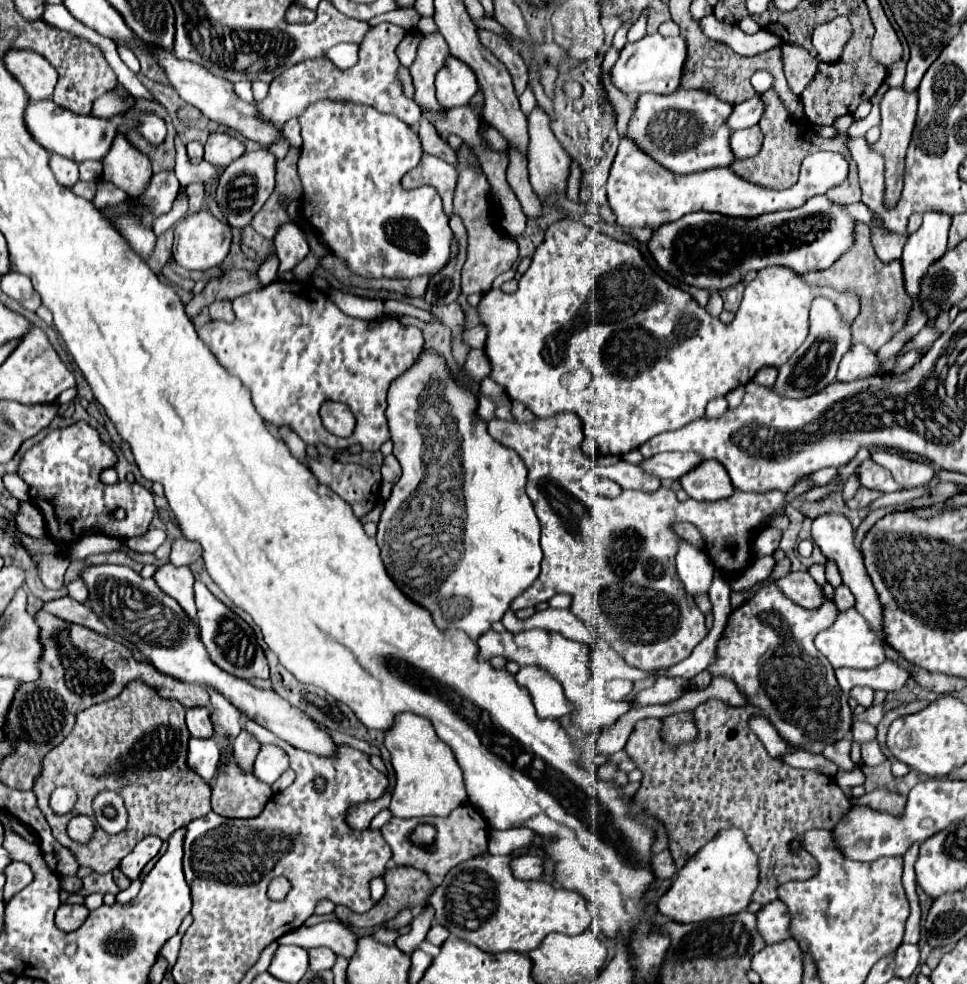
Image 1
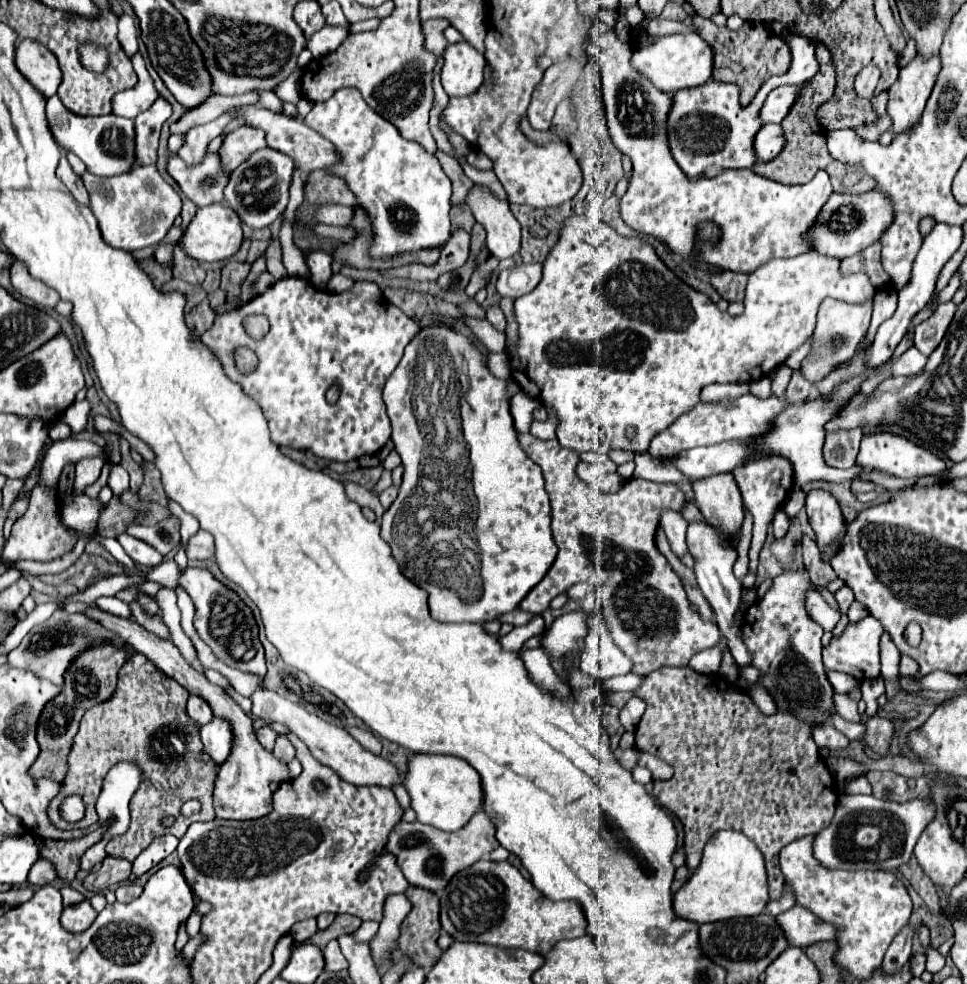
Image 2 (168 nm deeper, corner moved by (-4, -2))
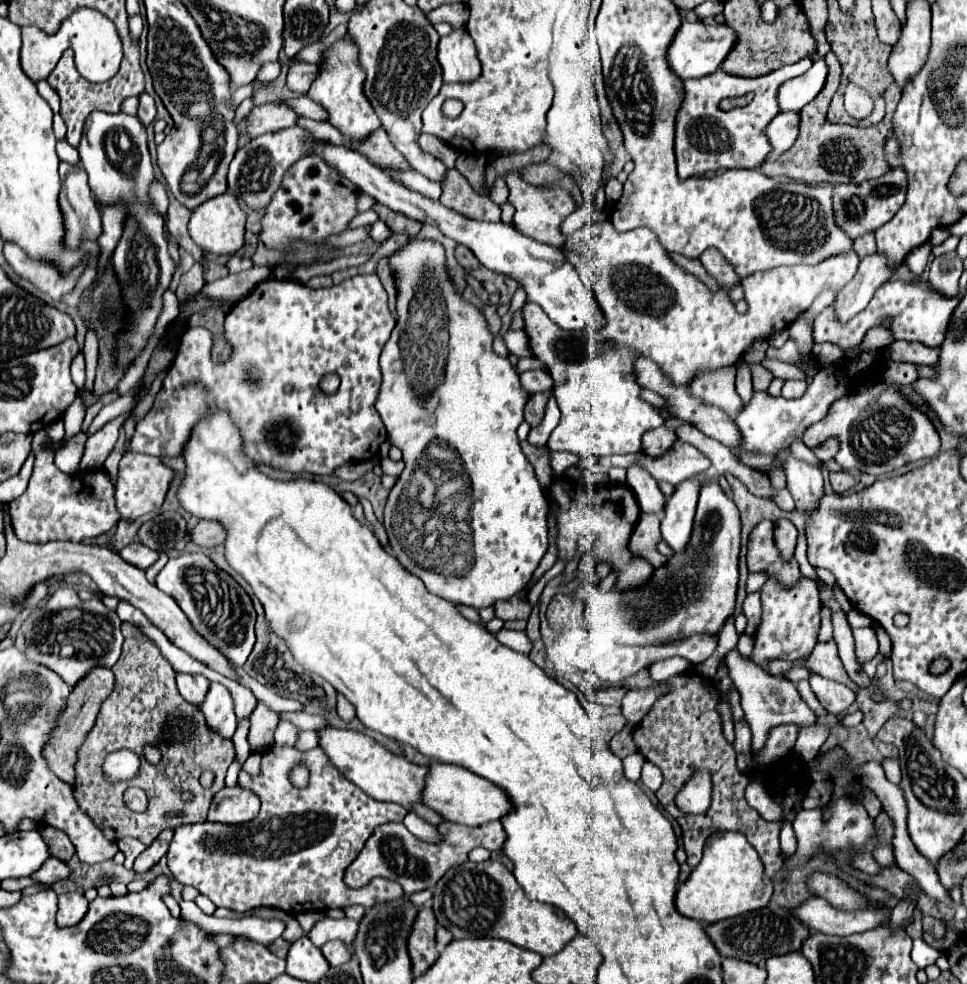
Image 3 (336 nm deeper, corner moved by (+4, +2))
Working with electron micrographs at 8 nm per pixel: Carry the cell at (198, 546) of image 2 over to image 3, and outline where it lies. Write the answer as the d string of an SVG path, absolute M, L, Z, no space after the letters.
M202 519L194 531L192 531L192 539L196 545L200 547L216 547L220 543L224 543L226 539L226 529L218 523L218 521L210 521L210 519Z

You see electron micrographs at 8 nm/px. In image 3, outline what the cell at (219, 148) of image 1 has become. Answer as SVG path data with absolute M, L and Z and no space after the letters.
M284 101L264 103L264 105L252 109L252 115L246 125L246 133L254 139L258 135L296 125L298 119L300 119L300 115L292 107L288 107Z

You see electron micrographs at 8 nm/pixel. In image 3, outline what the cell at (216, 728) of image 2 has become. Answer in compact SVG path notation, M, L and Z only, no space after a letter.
M212 683L210 691L202 703L202 713L208 721L210 729L216 729L222 737L232 737L236 731L234 717L234 701L230 691L222 683Z

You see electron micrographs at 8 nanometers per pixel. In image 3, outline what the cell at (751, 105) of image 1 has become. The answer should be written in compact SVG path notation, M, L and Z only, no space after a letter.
M820 57L814 61L814 65L800 77L788 81L788 85L780 87L780 109L782 111L798 111L804 105L808 105L824 87L826 83L826 75L828 75L828 65L826 61Z

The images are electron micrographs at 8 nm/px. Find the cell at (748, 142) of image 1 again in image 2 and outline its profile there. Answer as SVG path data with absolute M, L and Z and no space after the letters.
M764 125L754 137L754 153L758 161L770 161L784 147L780 125Z

